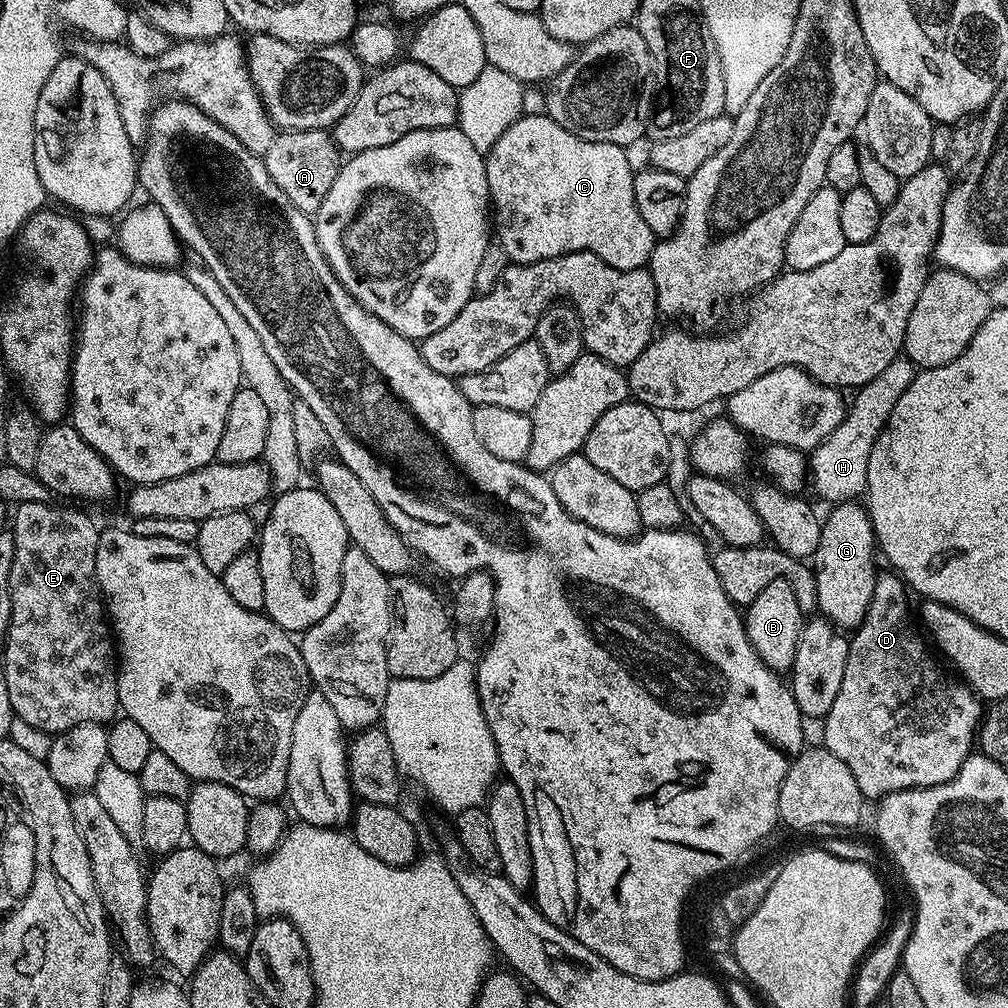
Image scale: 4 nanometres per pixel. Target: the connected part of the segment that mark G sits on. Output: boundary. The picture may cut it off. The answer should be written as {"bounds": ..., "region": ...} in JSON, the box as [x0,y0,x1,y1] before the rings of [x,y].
{"bounds":[814,503,878,630],"region":[[[863,503],[837,504],[831,511],[820,525],[818,550],[814,557],[818,612],[839,629],[854,630],[866,618],[866,610],[874,598],[874,582],[878,575],[876,535]]]}

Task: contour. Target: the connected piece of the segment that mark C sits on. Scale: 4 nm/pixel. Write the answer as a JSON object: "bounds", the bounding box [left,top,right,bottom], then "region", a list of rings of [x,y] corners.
{"bounds":[484,114,658,270],"region":[[[521,114],[517,120],[502,133],[486,153],[484,165],[486,166],[486,182],[488,183],[488,199],[490,212],[494,217],[494,236],[500,248],[507,254],[509,261],[514,264],[533,264],[550,258],[565,256],[571,252],[589,252],[602,262],[614,266],[618,270],[634,270],[645,267],[651,261],[652,251],[656,249],[658,237],[646,226],[642,214],[638,214],[638,202],[634,202],[634,167],[628,161],[628,156],[623,147],[610,142],[590,142],[586,138],[578,138],[566,130],[566,126],[558,126],[547,114],[540,116],[528,116]]]}

